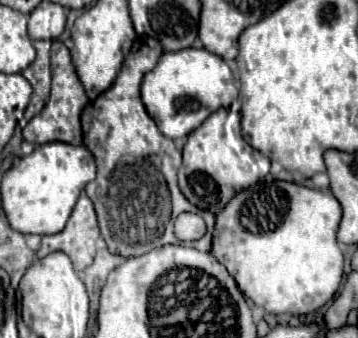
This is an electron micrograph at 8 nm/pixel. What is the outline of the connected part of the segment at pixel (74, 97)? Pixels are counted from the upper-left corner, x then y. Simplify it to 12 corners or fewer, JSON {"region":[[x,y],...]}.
{"region":[[52,42],[52,92],[24,128],[32,144],[82,144],[88,104],[70,52]]}

